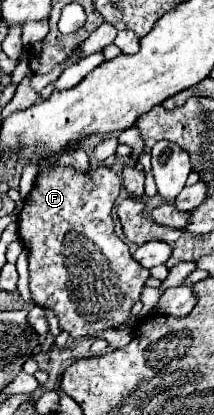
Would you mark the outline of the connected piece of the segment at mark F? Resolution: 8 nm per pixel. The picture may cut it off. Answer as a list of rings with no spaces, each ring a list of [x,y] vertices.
[[[40,162],[40,174],[36,176],[34,180],[34,186],[24,202],[24,208],[22,208],[22,214],[18,218],[18,224],[20,224],[20,238],[24,242],[30,244],[30,296],[32,296],[32,302],[36,306],[42,306],[42,308],[48,308],[52,310],[56,316],[58,316],[58,322],[60,322],[60,328],[64,332],[68,332],[72,338],[94,338],[96,334],[104,332],[104,330],[110,330],[110,328],[118,328],[120,324],[132,324],[132,306],[140,300],[142,296],[142,290],[144,290],[144,282],[146,278],[150,276],[146,268],[142,268],[134,258],[132,254],[128,252],[128,246],[114,234],[114,222],[112,222],[112,216],[110,216],[110,210],[118,198],[118,192],[120,192],[120,178],[116,176],[116,172],[104,164],[100,166],[92,166],[86,174],[84,172],[78,172],[76,168],[62,168],[62,166],[56,166],[54,162]]]

